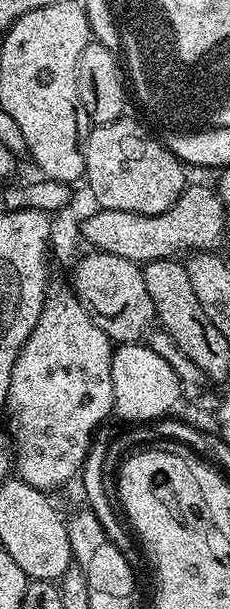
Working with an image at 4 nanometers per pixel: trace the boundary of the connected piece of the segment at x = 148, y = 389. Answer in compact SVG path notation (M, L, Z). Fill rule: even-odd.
M120 343L112 351L112 407L115 416L120 416L128 423L153 423L167 418L176 404L181 404L182 390L178 375L174 375L174 367L158 355L153 346L147 343Z

